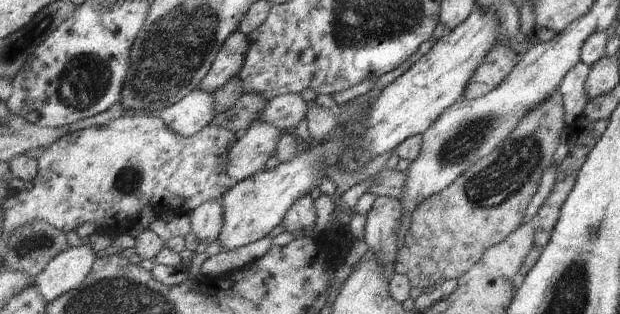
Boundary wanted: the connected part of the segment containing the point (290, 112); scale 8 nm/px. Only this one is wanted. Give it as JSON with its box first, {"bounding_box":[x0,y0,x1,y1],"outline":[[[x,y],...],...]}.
{"bounding_box":[257,94,308,132],"outline":[[[283,94],[268,101],[262,117],[257,122],[267,122],[284,132],[294,132],[306,118],[308,102],[300,94]]]}

